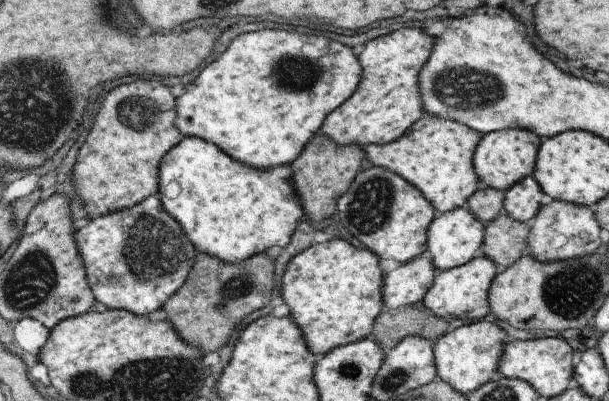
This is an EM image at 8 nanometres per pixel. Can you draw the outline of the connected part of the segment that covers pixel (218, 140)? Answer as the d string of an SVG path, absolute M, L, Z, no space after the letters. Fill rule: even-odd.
M265 28L237 36L217 60L207 64L193 82L185 85L185 94L176 98L174 123L183 137L199 137L212 142L241 164L256 169L289 164L317 132L325 116L353 94L361 73L358 58L345 44L317 34L307 36L285 28Z

